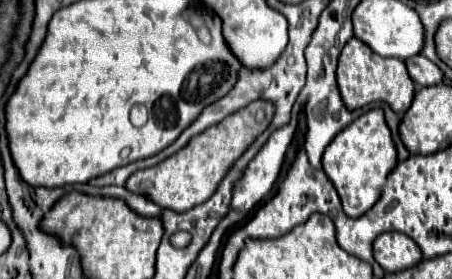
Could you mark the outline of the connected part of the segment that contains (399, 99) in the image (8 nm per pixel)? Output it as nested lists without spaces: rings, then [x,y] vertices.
[[[352,37],[346,47],[340,53],[338,59],[338,87],[340,87],[340,95],[344,105],[354,111],[360,109],[368,103],[376,103],[376,101],[384,101],[388,103],[396,113],[406,113],[406,109],[412,105],[416,87],[414,81],[410,81],[410,75],[406,73],[406,63],[400,59],[386,59],[376,55],[364,41]]]

